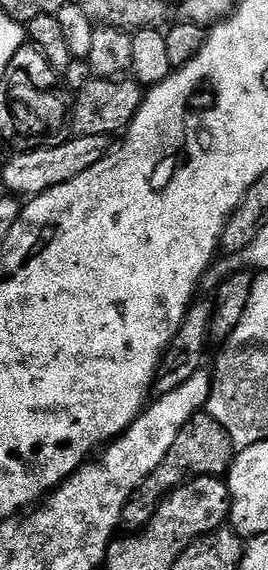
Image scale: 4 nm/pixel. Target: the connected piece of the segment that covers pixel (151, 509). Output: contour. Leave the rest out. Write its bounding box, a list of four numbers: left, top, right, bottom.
[123,414,234,533]

